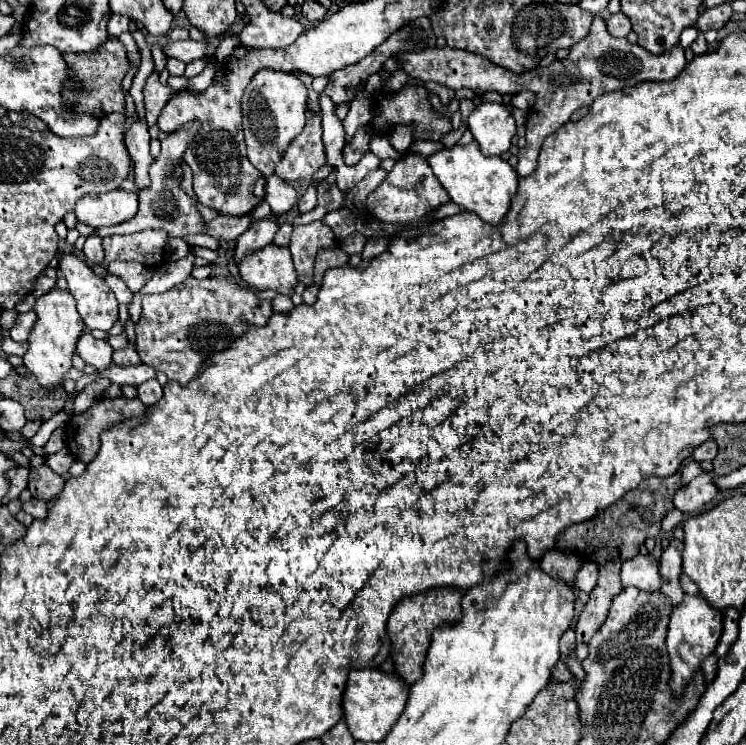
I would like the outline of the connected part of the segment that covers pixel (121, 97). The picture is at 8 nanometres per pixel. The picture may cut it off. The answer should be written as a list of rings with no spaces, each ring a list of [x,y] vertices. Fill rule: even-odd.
[[[111,39],[97,51],[65,53],[63,57],[71,65],[73,79],[83,87],[83,93],[77,95],[77,99],[73,99],[73,101],[79,101],[79,103],[73,103],[77,113],[89,113],[89,115],[95,115],[99,119],[113,113],[113,111],[125,113],[125,93],[123,93],[121,81],[123,81],[127,69],[131,67],[131,63],[129,63],[129,57],[127,57],[121,41]]]

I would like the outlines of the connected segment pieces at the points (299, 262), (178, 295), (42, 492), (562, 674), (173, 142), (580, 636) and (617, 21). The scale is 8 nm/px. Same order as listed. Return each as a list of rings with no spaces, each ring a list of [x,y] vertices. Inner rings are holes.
[[[315,221],[293,229],[289,251],[293,255],[293,263],[301,283],[313,285],[313,261],[317,251],[333,247],[337,247],[337,237],[323,221]]]
[[[189,277],[163,295],[141,295],[141,303],[143,313],[135,327],[137,353],[145,365],[181,385],[197,377],[211,353],[227,349],[249,327],[267,325],[273,315],[269,301],[259,301],[255,291],[221,277],[209,277],[205,281]]]
[[[47,465],[33,467],[31,473],[29,473],[29,491],[33,493],[35,499],[49,501],[49,499],[53,499],[55,495],[59,495],[63,491],[63,485],[65,485],[63,477],[57,475]]]
[[[561,659],[557,665],[555,665],[555,669],[551,671],[551,681],[571,681],[575,675],[569,671],[569,667],[565,665],[565,661]]]
[[[187,123],[187,125],[179,127],[175,133],[169,133],[165,139],[161,139],[161,155],[151,165],[151,185],[147,189],[143,189],[143,193],[137,193],[139,195],[139,213],[127,223],[97,229],[99,237],[127,235],[127,233],[137,233],[137,231],[143,231],[143,229],[165,229],[171,237],[185,237],[185,235],[205,233],[207,221],[201,217],[201,213],[195,205],[197,199],[189,197],[183,191],[183,187],[181,187],[183,175],[179,175],[179,177],[173,175],[175,169],[181,169],[183,153],[187,151],[187,145],[193,141],[197,131],[199,131],[199,123]]]
[[[675,473],[671,477],[663,477],[663,479],[647,477],[639,483],[639,487],[631,489],[625,497],[621,497],[617,503],[613,503],[611,507],[597,513],[593,519],[571,525],[561,533],[559,543],[557,543],[559,549],[573,551],[581,559],[593,561],[599,565],[599,581],[597,581],[595,589],[591,591],[589,603],[585,605],[585,609],[579,615],[577,625],[575,625],[577,645],[589,643],[593,633],[599,631],[599,627],[607,619],[607,611],[609,611],[613,597],[623,589],[619,583],[619,571],[621,571],[623,561],[635,557],[647,537],[657,537],[661,533],[661,519],[667,515],[669,509],[673,509],[673,495],[679,487],[681,487],[679,473]]]
[[[617,13],[607,19],[607,31],[611,33],[611,37],[627,37],[627,33],[631,31],[631,23],[623,13]]]

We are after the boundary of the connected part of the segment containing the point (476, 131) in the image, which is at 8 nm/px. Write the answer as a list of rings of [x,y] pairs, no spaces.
[[[481,103],[469,115],[467,123],[485,155],[501,155],[503,151],[509,151],[515,135],[515,121],[505,105]]]

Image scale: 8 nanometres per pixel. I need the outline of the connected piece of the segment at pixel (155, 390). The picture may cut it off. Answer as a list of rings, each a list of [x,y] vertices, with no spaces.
[[[151,379],[151,381],[141,383],[141,385],[137,387],[137,393],[139,393],[139,399],[141,399],[147,407],[151,407],[151,405],[155,405],[155,403],[161,399],[163,389],[161,389],[161,385],[159,385],[157,379]]]

